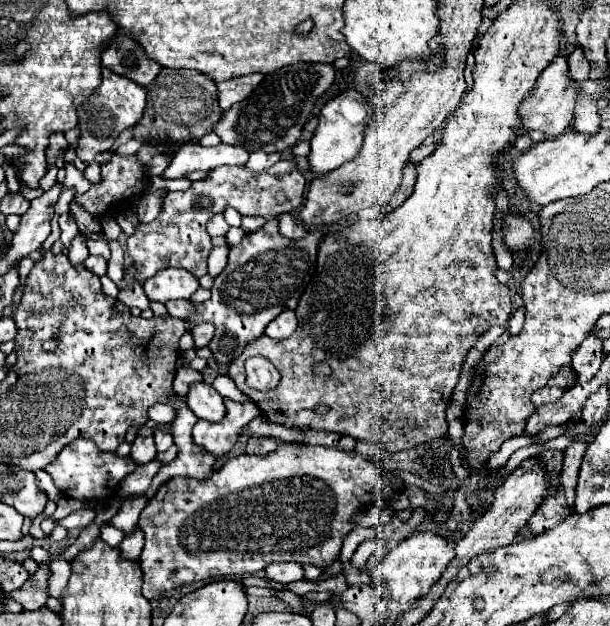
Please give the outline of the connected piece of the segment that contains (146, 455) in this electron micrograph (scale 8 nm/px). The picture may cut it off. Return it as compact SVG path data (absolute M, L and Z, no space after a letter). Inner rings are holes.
M148 428L138 430L138 436L136 436L134 444L132 444L130 456L132 456L138 464L146 464L146 462L150 462L150 460L156 456L156 446L154 446L152 430L148 430Z

